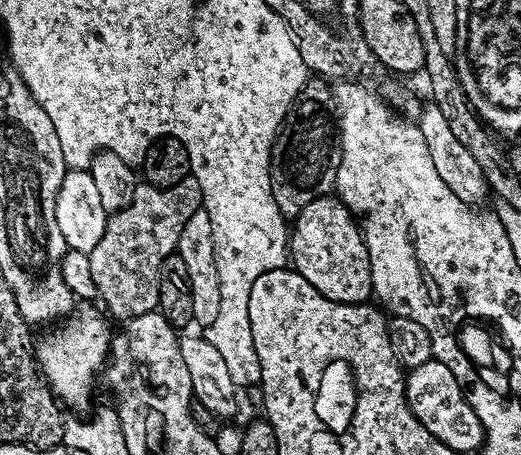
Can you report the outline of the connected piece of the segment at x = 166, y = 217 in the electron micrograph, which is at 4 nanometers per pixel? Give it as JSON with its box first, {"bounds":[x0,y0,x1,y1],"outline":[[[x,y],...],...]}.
{"bounds":[87,176,203,320],"outline":[[[188,176],[172,186],[136,185],[131,203],[108,217],[105,236],[97,240],[97,248],[87,259],[98,301],[103,301],[119,320],[145,316],[158,307],[161,264],[165,256],[176,253],[181,228],[202,204],[203,189],[194,176]]]}

